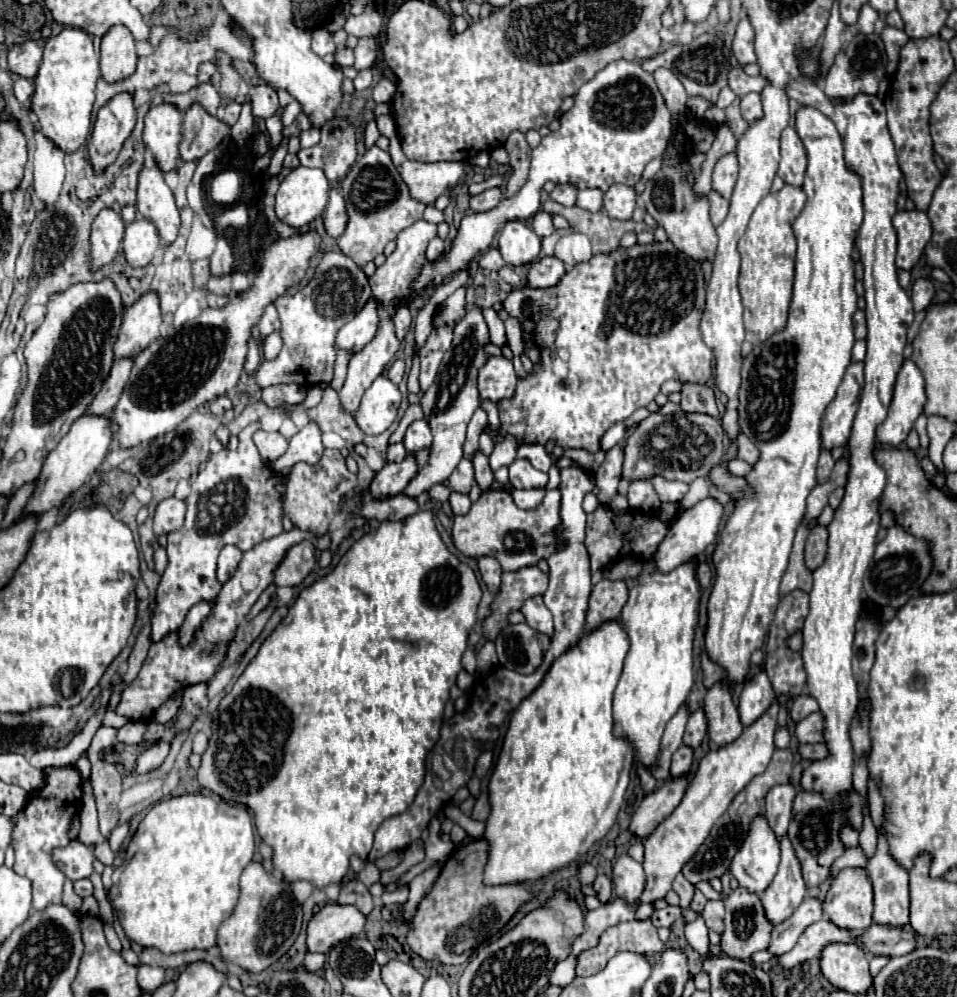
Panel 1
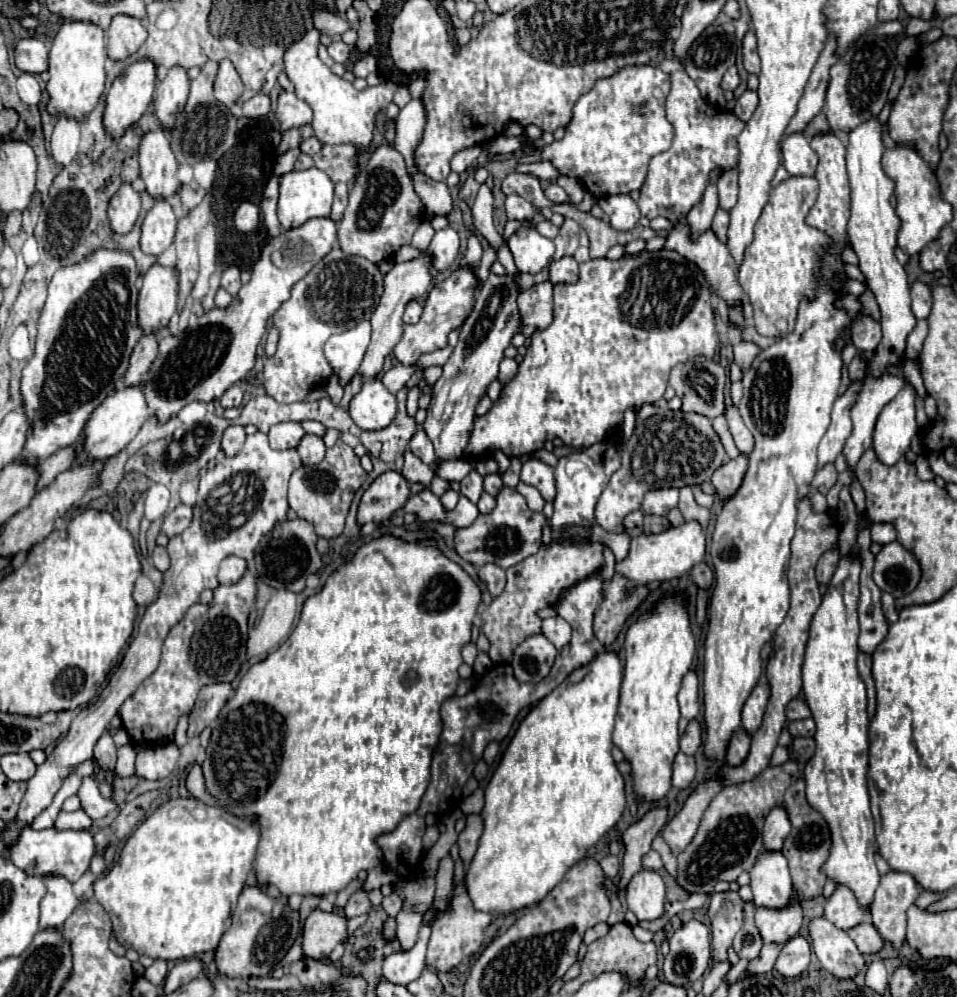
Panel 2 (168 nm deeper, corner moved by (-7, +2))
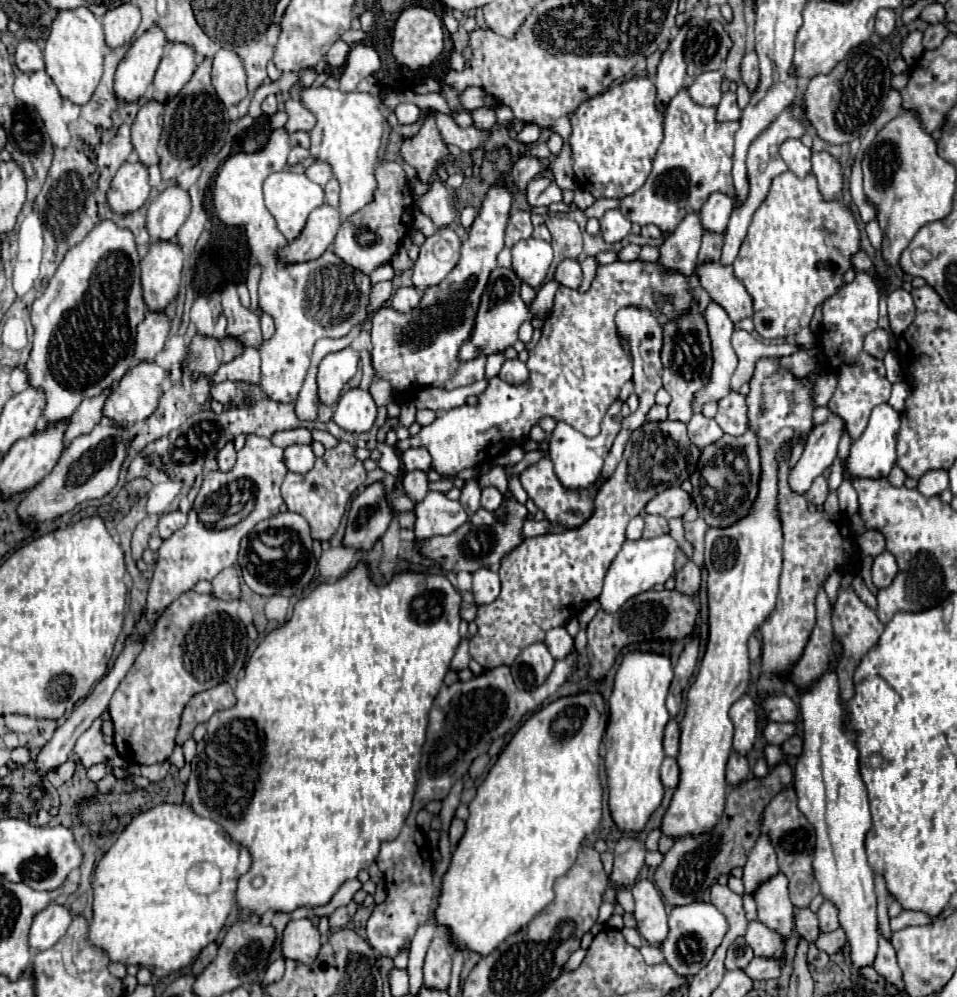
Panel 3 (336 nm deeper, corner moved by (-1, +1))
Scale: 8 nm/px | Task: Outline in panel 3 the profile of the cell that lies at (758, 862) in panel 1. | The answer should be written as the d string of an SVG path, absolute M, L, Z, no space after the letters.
M777 874L773 880L761 884L755 894L759 922L771 928L785 942L793 932L793 904L789 900L787 878Z

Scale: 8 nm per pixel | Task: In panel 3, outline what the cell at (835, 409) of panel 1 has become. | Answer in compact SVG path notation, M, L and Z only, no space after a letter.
M831 414L829 420L807 436L803 456L789 472L789 486L797 494L805 494L813 480L821 476L837 456L837 444L843 434L843 420L837 414Z

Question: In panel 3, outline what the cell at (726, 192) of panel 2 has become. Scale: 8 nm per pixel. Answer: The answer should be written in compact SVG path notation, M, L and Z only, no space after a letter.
M711 194L709 200L703 204L699 218L705 232L725 232L729 216L733 210L733 200L725 194Z

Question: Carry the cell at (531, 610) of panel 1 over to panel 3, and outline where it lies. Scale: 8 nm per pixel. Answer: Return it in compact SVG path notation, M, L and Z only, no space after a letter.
M551 628L545 636L545 646L555 660L563 660L573 650L573 638L565 628Z

